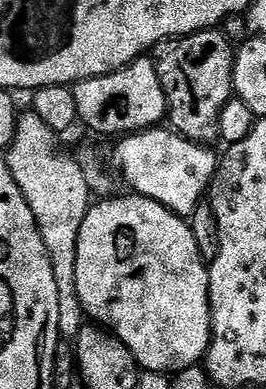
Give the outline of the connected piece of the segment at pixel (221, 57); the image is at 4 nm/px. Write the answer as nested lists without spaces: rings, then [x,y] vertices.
[[[221,29],[198,30],[183,38],[167,40],[156,54],[158,75],[166,93],[168,122],[174,133],[189,142],[214,144],[219,141],[218,129],[224,104],[234,93],[235,47],[230,47]]]

